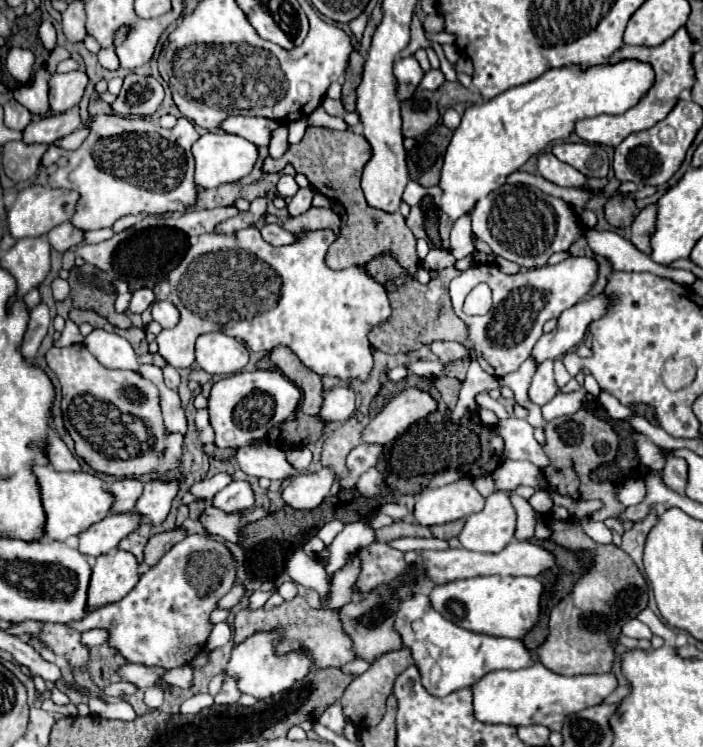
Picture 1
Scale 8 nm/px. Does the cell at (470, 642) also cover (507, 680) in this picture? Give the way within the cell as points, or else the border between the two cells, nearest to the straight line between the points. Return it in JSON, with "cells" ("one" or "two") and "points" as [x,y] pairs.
{"cells":"two","points":[[470,688],[476,684],[476,681],[479,681],[484,675],[492,671],[523,669],[533,665],[536,659]]}

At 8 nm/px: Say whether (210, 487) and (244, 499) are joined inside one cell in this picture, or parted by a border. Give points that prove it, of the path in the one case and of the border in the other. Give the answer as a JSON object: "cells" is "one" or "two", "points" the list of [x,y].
{"cells":"two","points":[[214,497],[214,495],[216,495],[218,491],[221,491],[222,489],[224,489],[224,487],[227,487],[233,480]]}

